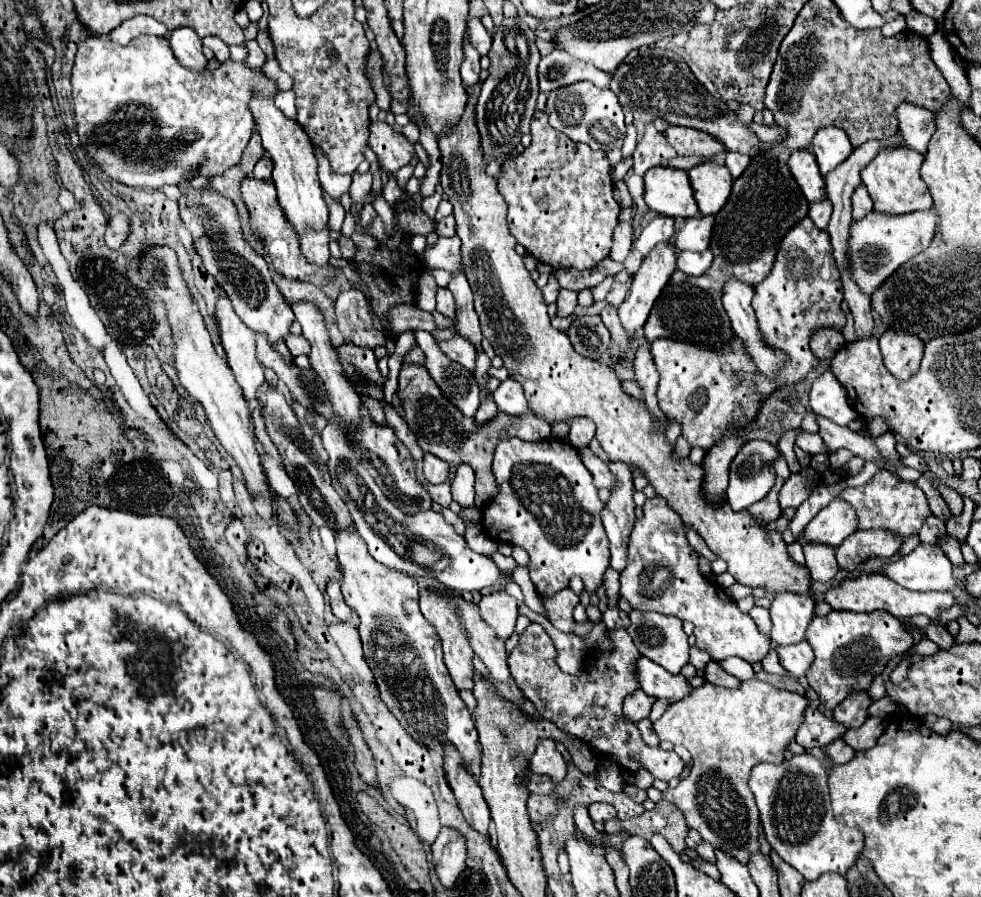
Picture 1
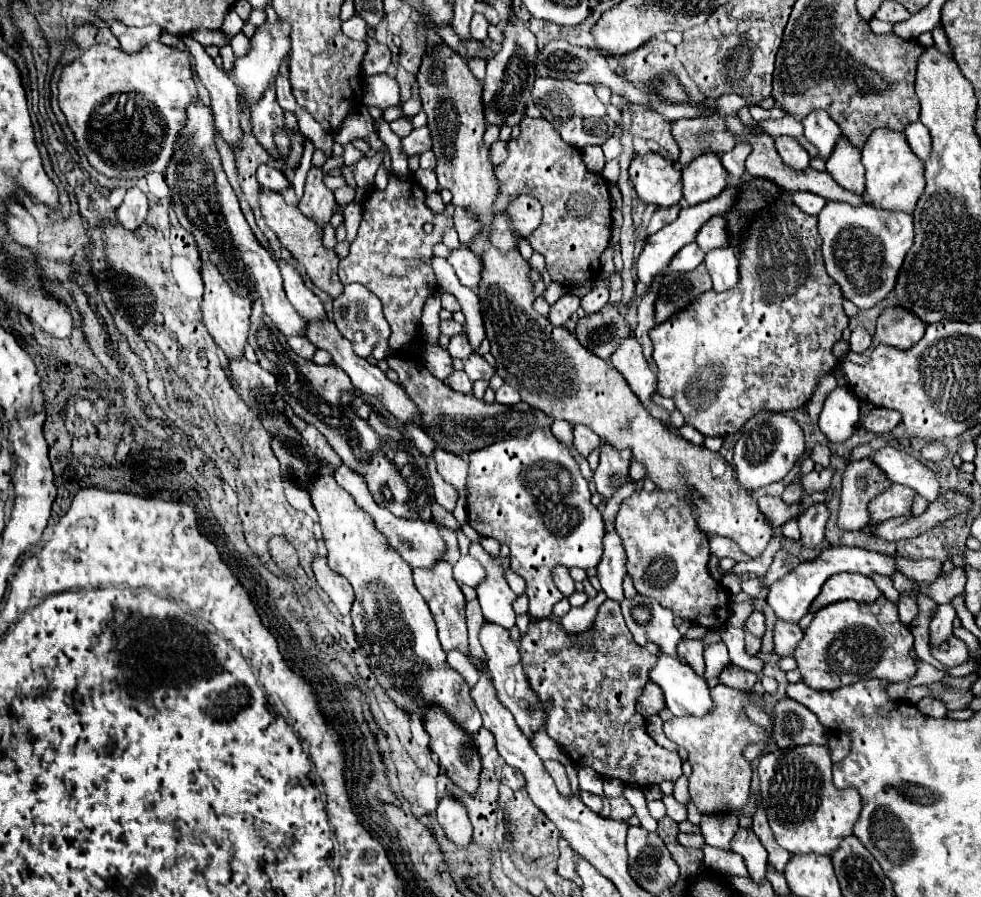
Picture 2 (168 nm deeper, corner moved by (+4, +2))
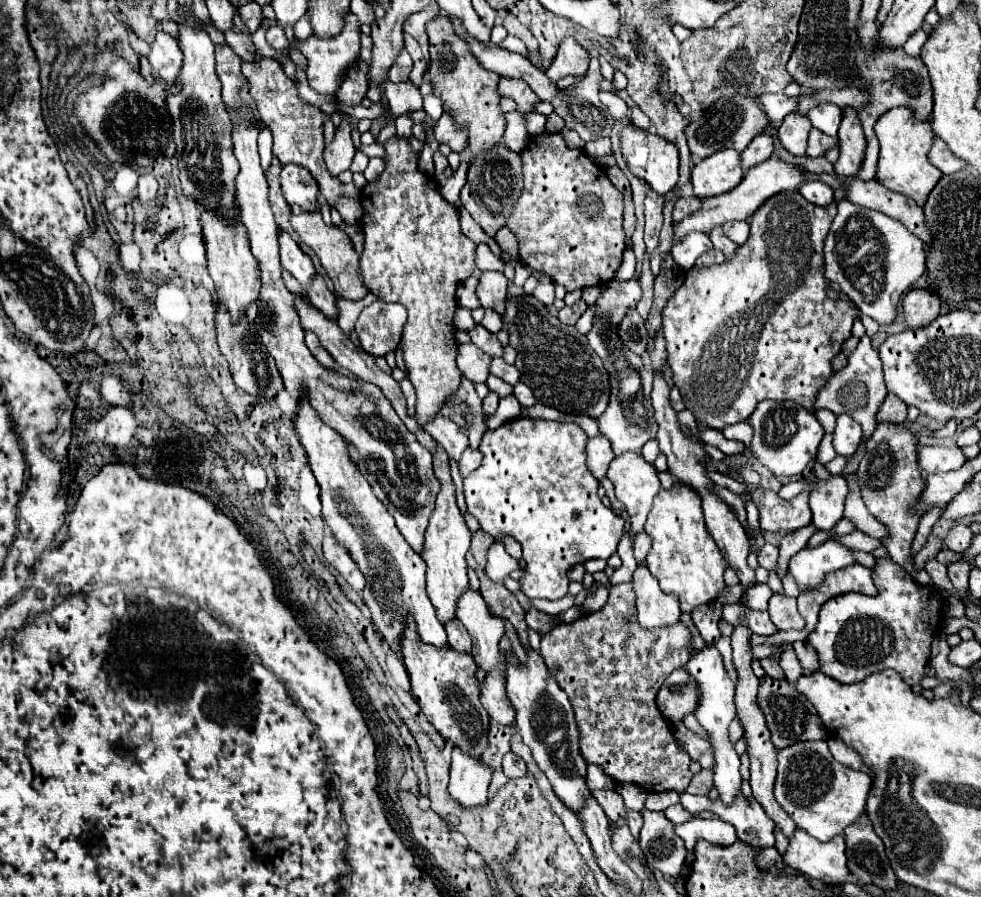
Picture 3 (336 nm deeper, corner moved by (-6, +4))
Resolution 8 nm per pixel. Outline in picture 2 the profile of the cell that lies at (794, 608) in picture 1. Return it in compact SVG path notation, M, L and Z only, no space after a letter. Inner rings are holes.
M830 546L830 548L822 550L814 560L800 562L792 572L788 572L780 580L776 580L770 586L768 604L774 608L778 618L796 624L808 612L812 600L820 594L822 584L830 576L840 574L840 572L860 572L864 576L870 576L872 572L878 572L878 574L884 574L884 576L892 576L896 572L896 564L894 564L894 560L890 556L880 554L880 552L870 552L870 550L854 548L854 546Z

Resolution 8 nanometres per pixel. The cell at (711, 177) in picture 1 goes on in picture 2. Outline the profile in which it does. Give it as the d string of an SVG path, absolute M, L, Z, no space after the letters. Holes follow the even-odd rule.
M704 154L682 168L684 202L694 206L716 198L728 186L728 172L718 154Z

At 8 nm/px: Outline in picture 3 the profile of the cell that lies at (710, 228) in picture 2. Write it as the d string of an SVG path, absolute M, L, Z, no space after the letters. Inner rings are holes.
M726 222L722 228L724 234L736 244L744 244L748 240L748 222Z

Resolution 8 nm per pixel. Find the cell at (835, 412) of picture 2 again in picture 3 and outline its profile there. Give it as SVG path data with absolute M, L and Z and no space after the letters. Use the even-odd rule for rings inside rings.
M840 414L836 418L836 428L834 428L834 450L842 456L852 456L858 448L858 442L862 438L862 428L860 424L848 416L848 414Z

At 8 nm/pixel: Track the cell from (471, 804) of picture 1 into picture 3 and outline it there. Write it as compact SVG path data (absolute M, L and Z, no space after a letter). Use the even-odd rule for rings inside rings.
M408 616L408 626L404 632L404 640L402 640L402 656L404 656L404 666L408 670L410 676L410 684L412 684L412 694L414 700L418 702L418 706L422 708L422 712L426 714L428 722L440 732L440 736L450 742L452 746L460 748L464 754L472 756L472 758L482 758L484 750L488 748L488 712L480 702L480 690L476 684L476 666L472 656L462 656L452 648L446 650L438 650L436 646L424 644L418 634L414 634L414 622L410 622Z

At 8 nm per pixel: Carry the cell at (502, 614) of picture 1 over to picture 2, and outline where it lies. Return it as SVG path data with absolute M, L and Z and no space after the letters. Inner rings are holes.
M478 542L470 544L470 556L480 560L486 570L486 578L476 586L484 618L510 630L514 626L512 602L516 600L516 594L506 582L506 570L510 570L510 560L488 554Z

